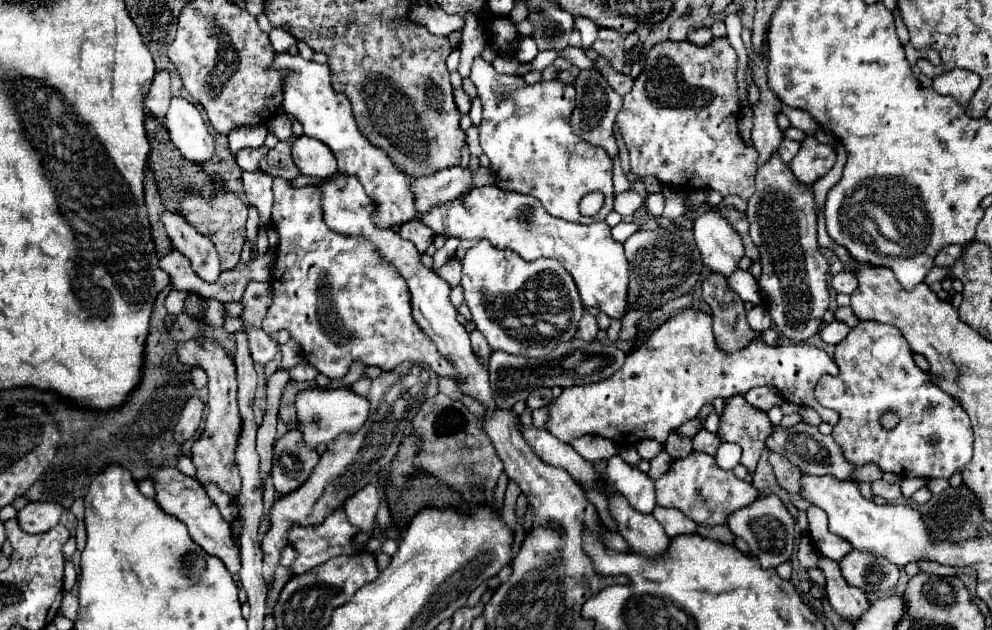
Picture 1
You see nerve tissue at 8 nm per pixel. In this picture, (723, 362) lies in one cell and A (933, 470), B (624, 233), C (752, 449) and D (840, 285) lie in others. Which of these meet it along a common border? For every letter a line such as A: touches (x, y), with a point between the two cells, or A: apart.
A: touches (816, 397)
B: apart
C: touches (734, 396)
D: apart

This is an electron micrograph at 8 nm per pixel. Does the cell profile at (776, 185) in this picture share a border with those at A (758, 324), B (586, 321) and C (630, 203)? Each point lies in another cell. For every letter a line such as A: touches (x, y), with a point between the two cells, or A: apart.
A: touches (767, 314)
B: apart
C: apart

